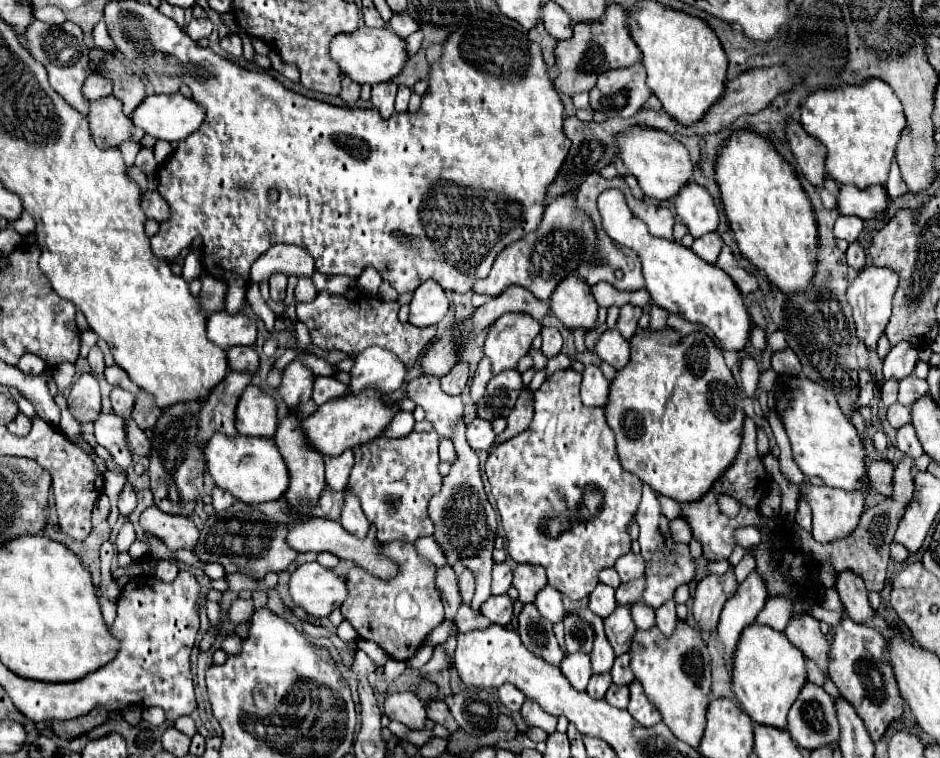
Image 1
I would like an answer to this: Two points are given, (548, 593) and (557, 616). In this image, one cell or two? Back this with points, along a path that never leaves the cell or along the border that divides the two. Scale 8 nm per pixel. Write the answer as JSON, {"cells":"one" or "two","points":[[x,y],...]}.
{"cells":"one","points":[[554,605]]}

